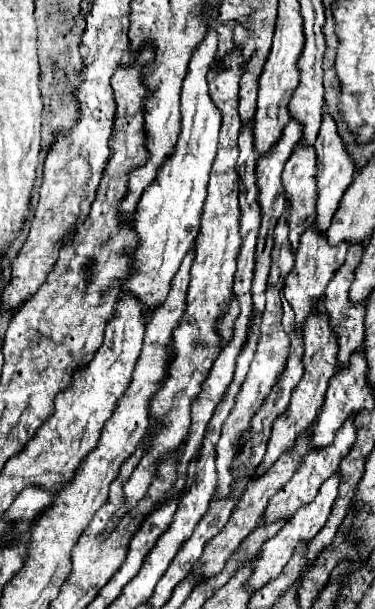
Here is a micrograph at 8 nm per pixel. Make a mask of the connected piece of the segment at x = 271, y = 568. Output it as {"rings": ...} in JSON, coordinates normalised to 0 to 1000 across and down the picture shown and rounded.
{"rings":[[[901,773],[891,783],[869,787],[869,790],[859,793],[843,819],[837,819],[832,826],[811,829],[805,836],[795,836],[795,839],[779,846],[773,859],[763,859],[725,885],[715,885],[715,888],[699,895],[699,905],[693,905],[693,911],[683,915],[683,924],[677,924],[677,941],[672,941],[672,947],[667,947],[667,964],[672,964],[677,970],[693,967],[699,961],[709,961],[720,951],[741,947],[747,934],[773,921],[773,915],[784,911],[784,901],[789,901],[789,895],[795,895],[800,888],[827,888],[827,885],[864,865],[864,859],[869,859],[869,852],[875,852],[875,846],[880,846],[885,826],[891,826],[896,813],[901,813],[907,783],[912,783],[912,780],[907,780],[907,773]]]}

